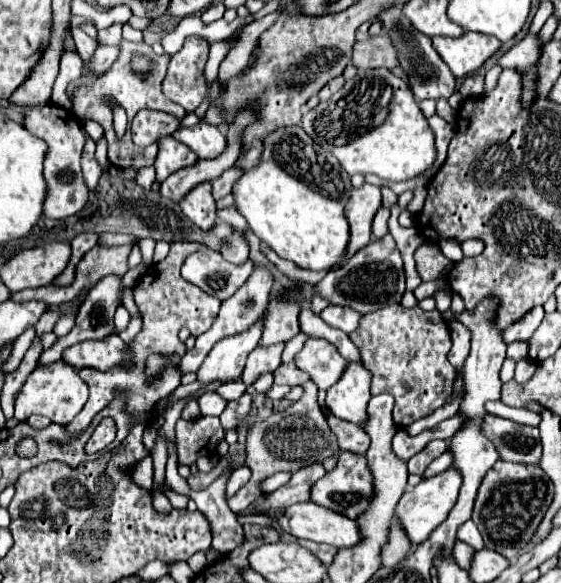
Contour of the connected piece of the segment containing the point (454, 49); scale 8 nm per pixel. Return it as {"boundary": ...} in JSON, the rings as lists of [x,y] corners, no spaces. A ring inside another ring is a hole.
{"boundary":[[[463,32],[463,36],[457,38],[433,36],[431,40],[437,54],[457,78],[475,72],[501,46],[495,36],[481,32]]]}

